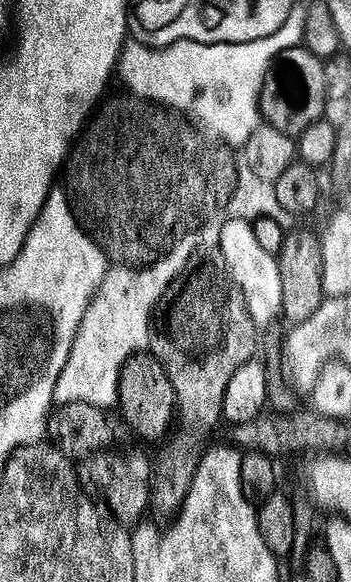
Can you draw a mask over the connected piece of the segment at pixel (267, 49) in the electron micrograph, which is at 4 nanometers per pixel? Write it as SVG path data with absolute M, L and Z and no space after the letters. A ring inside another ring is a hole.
M291 20L283 24L272 36L247 42L180 40L167 46L145 46L137 40L127 40L122 43L122 51L118 54L116 74L117 77L122 77L123 84L130 89L127 91L133 97L162 108L171 106L174 110L183 110L184 113L191 114L196 121L203 122L212 133L219 134L223 143L231 142L226 144L242 148L245 147L248 136L252 136L252 132L256 132L260 124L258 92L266 71L270 69L271 62L278 57L280 51L289 46L299 45L302 36L303 27L297 21Z

